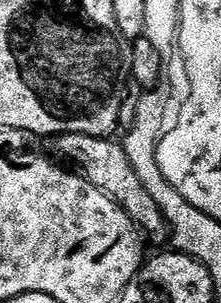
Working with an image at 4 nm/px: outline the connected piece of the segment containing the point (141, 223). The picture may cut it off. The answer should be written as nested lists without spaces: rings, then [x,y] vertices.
[[[90,134],[58,136],[54,140],[57,152],[55,155],[57,157],[65,156],[69,160],[69,162],[67,161],[69,165],[77,164],[77,166],[72,166],[79,169],[85,180],[91,182],[98,190],[105,192],[136,223],[136,227],[140,229],[151,247],[153,244],[156,250],[163,249],[170,240],[168,219],[158,206],[158,202],[154,202],[150,190],[146,190],[146,186],[142,186],[142,178],[138,178],[123,143],[115,144],[114,141],[115,139],[112,138],[101,138]]]

